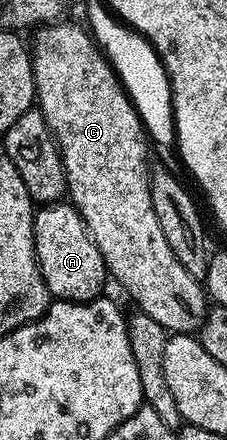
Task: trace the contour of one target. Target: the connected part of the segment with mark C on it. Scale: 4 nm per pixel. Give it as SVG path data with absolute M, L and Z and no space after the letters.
M62 20L40 27L36 31L37 47L31 50L35 106L45 117L49 131L57 142L57 149L61 151L68 201L81 213L89 235L103 256L108 277L112 281L114 278L133 297L137 305L134 307L140 313L151 316L151 320L163 324L167 332L193 334L200 331L205 322L205 316L211 309L210 299L199 279L191 276L191 272L175 260L175 252L171 252L171 244L167 244L167 236L163 236L163 228L151 204L151 142L145 126L100 46L90 31L81 26Z

